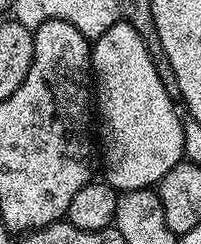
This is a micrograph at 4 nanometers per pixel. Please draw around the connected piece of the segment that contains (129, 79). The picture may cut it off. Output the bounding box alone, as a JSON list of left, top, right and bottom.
[90,20,183,191]

